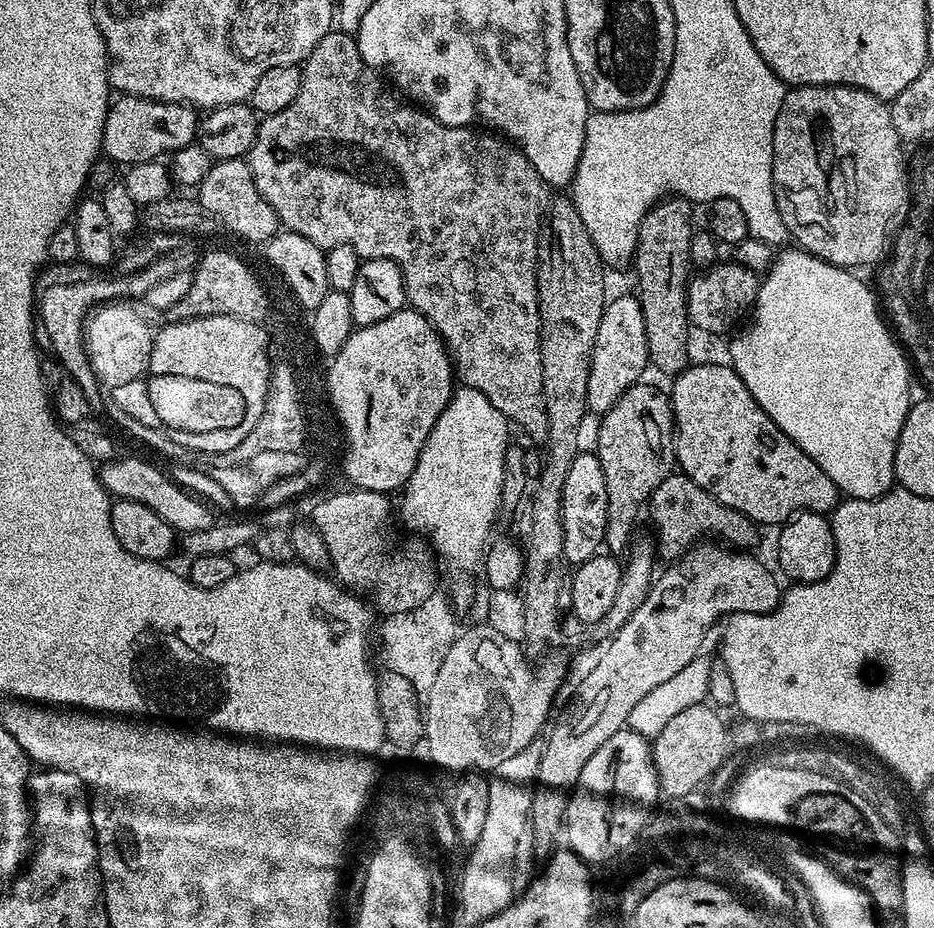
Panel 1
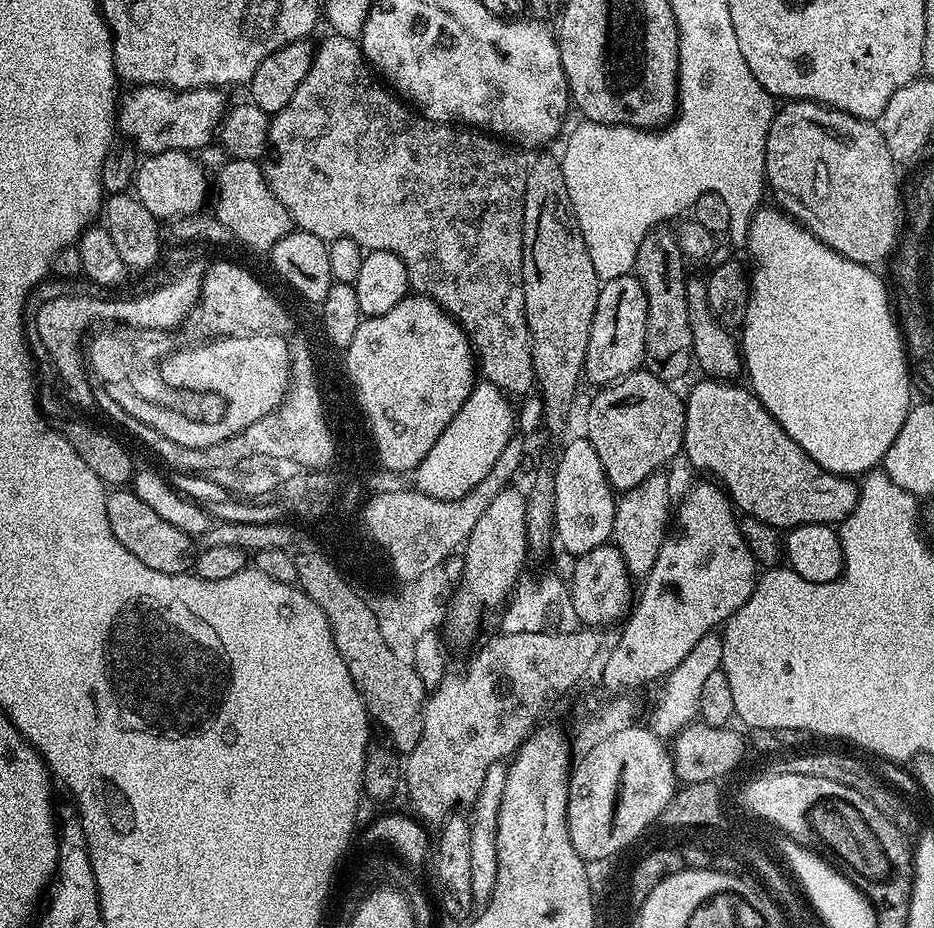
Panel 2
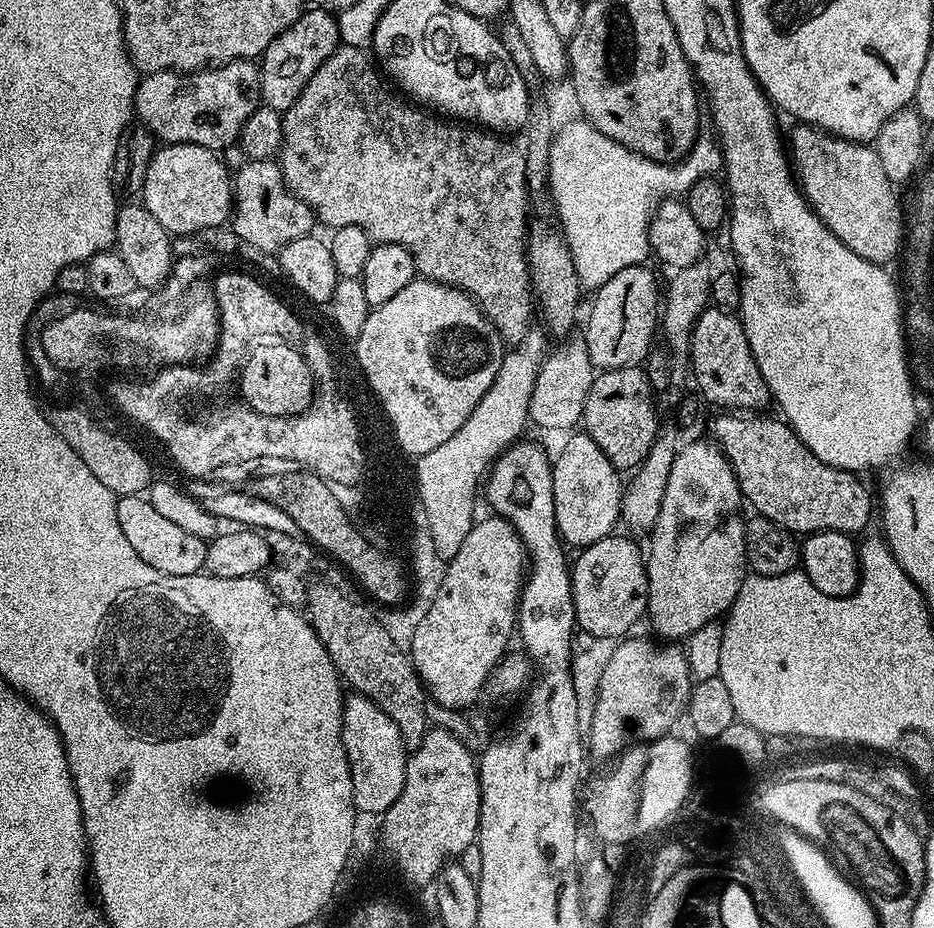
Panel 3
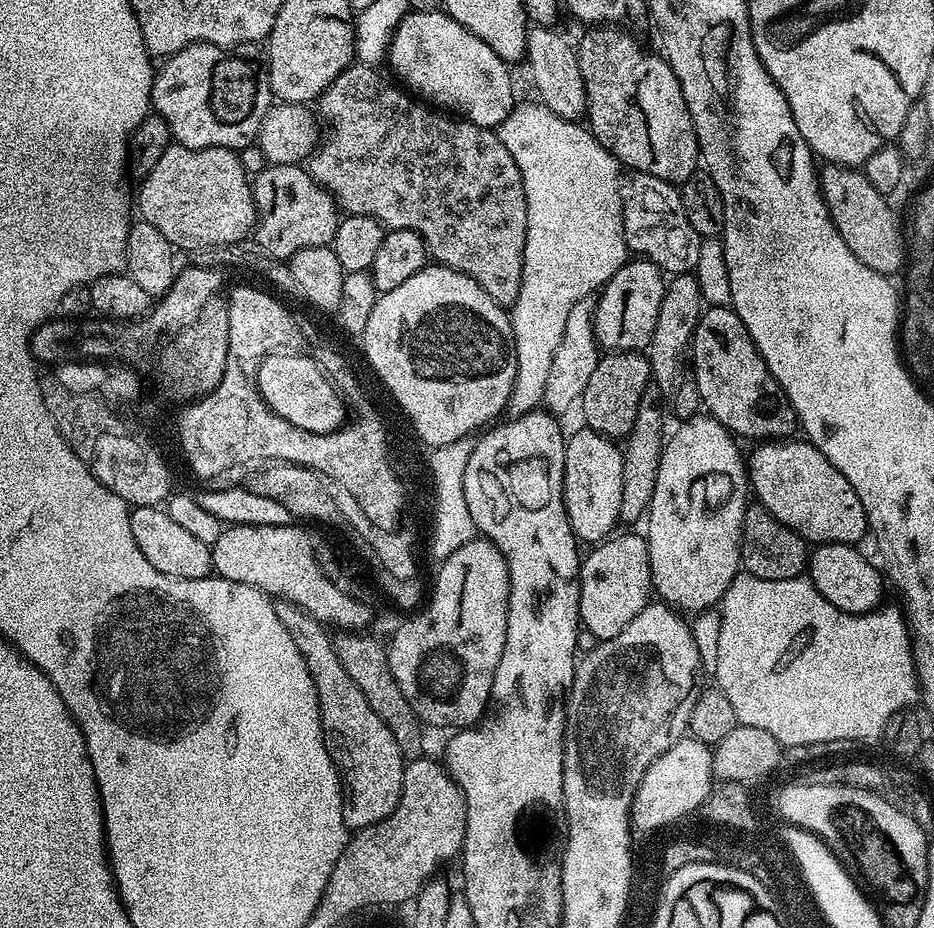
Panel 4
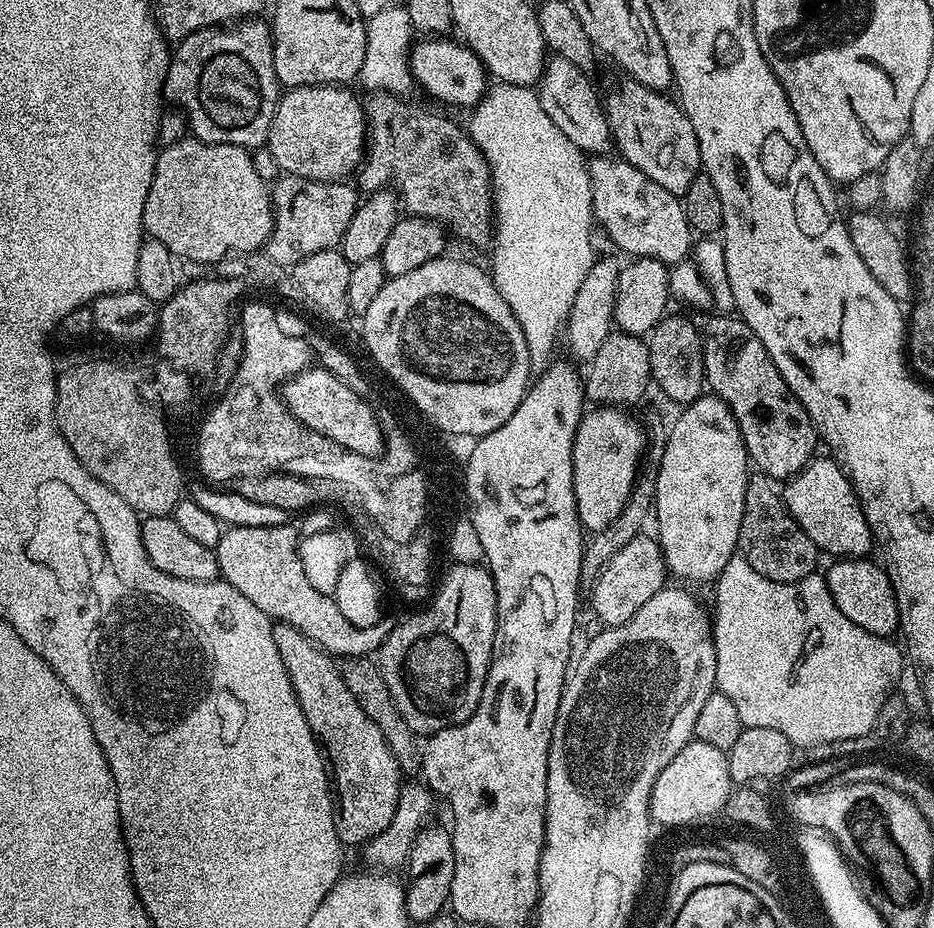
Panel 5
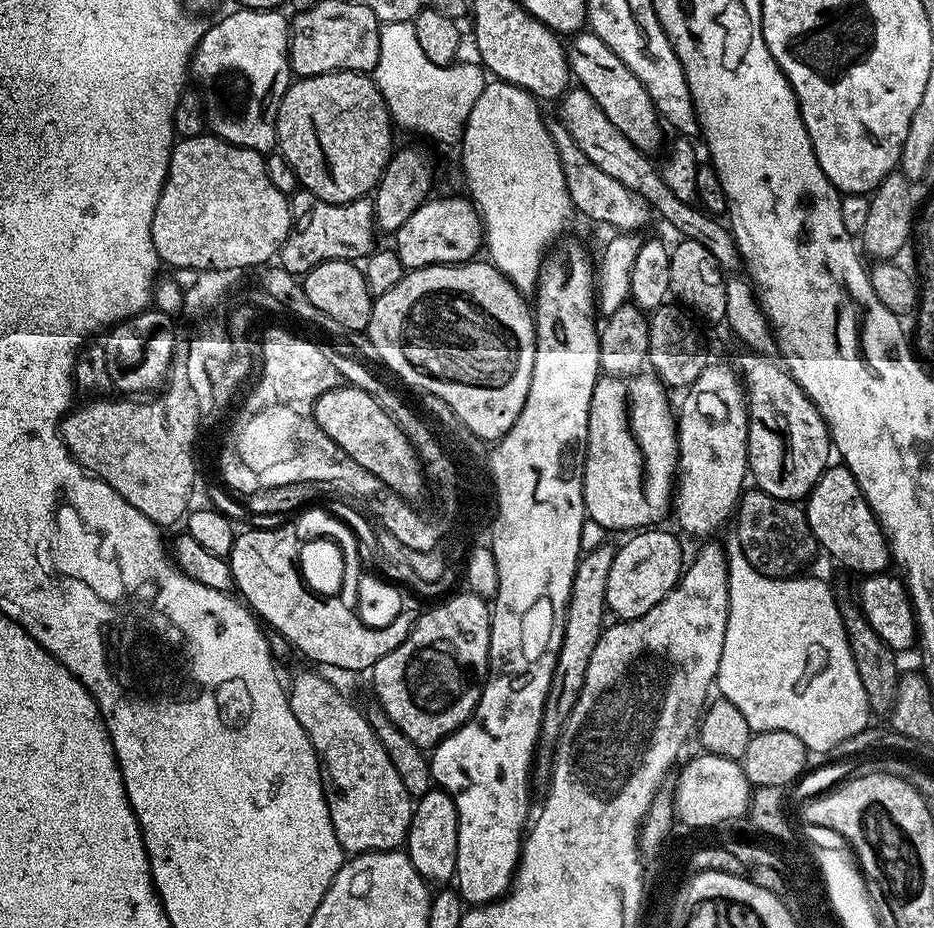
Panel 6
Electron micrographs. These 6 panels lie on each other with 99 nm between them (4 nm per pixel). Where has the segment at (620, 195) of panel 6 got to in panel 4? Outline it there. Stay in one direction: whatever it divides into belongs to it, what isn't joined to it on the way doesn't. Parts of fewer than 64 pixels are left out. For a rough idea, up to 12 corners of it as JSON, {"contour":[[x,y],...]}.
{"contour":[[645,172],[623,189],[629,253],[691,273],[701,237],[677,185]]}

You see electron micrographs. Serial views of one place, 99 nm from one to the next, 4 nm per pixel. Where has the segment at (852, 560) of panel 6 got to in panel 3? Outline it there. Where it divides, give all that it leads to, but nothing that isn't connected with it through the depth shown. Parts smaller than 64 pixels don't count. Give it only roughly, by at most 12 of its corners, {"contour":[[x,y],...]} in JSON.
{"contour":[[720,414],[740,495],[793,534],[863,533],[874,496],[783,419]]}

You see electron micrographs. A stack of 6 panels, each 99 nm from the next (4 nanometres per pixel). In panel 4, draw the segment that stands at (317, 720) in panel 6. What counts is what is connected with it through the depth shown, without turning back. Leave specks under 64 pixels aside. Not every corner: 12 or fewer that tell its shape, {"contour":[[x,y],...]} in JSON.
{"contour":[[276,604],[320,691],[344,821],[398,806],[406,758],[338,662],[333,637]]}

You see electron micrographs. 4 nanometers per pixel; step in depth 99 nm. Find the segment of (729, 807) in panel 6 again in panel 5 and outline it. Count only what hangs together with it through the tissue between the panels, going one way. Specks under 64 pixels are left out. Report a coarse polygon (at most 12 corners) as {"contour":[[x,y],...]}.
{"contour":[[694,738],[658,774],[648,808],[680,828],[727,809],[728,754]]}

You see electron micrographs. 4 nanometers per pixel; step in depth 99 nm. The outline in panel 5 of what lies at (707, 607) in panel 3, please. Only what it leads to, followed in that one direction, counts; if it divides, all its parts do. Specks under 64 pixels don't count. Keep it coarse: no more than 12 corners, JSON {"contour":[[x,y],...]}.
{"contour":[[726,402],[667,429],[654,536],[669,573],[737,555],[750,459]]}

